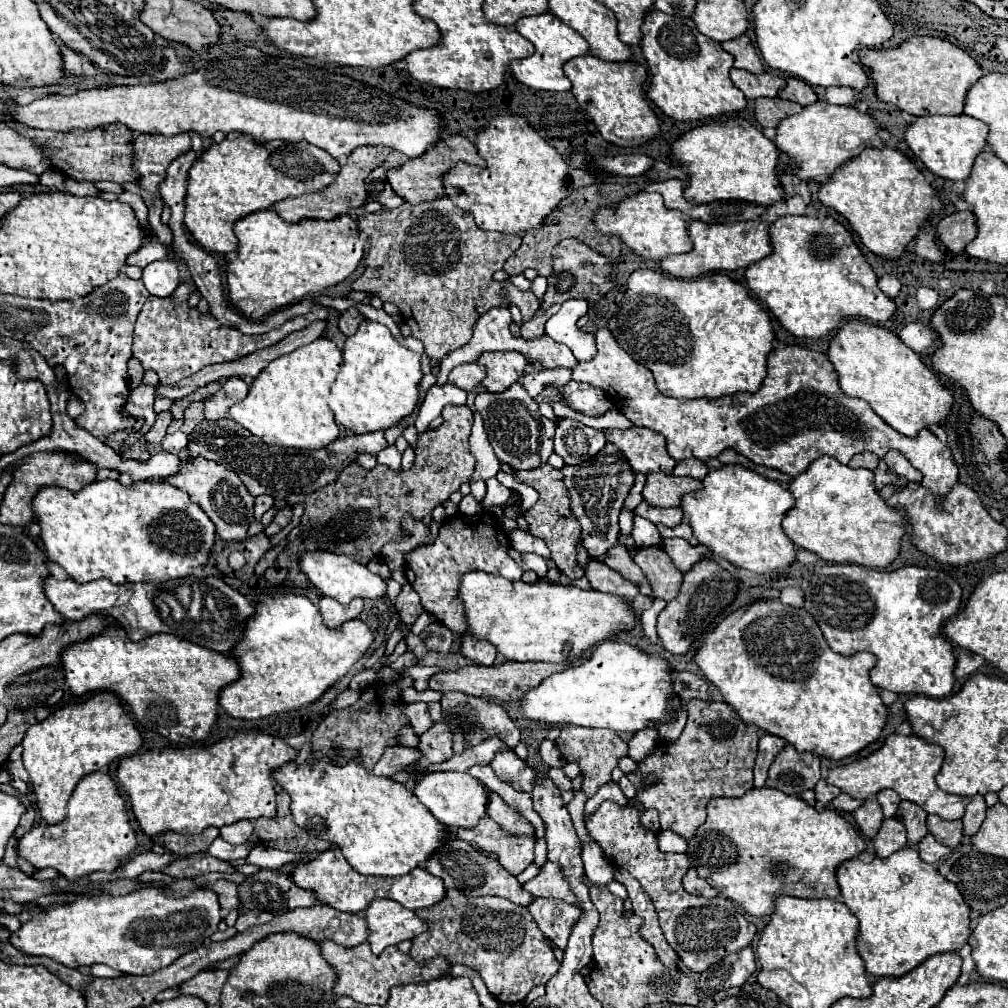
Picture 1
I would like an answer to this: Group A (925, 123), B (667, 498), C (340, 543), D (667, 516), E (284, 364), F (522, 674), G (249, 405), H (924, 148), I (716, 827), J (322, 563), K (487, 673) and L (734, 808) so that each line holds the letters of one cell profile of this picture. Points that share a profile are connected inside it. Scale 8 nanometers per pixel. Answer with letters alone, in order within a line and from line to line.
A H
B
C
D
E G
F K
I L
J

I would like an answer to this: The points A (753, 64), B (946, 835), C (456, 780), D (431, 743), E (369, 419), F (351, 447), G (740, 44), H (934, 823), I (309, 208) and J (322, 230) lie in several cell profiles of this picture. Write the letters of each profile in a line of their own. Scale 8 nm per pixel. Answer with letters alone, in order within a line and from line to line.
A G
B H
C
D
E
F
I
J

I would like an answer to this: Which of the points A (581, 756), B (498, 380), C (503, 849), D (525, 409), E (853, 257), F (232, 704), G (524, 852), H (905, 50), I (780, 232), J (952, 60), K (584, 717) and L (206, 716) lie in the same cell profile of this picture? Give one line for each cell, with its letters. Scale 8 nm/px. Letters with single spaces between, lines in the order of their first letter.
A
B
C G
D
E I
F
H J
K
L

